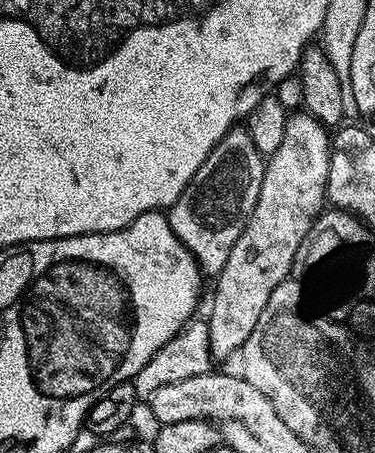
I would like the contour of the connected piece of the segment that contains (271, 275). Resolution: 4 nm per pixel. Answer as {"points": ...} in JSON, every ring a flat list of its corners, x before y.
{"points":[[307,112,289,113,282,144,278,144,276,151,267,155,263,163,258,200,254,200,250,216,244,221,242,234,234,240,234,248,230,248,226,256,226,264,214,278,216,287,212,290,212,307,206,315,213,359,231,359,236,350,246,344,250,332,254,332,254,324,258,324,258,316,262,316,262,308,266,308,270,292,274,292,278,284,289,281,298,244,302,244,306,232,310,232,312,222,321,213,326,200,324,184,328,179,329,153,330,134,326,127]]}

